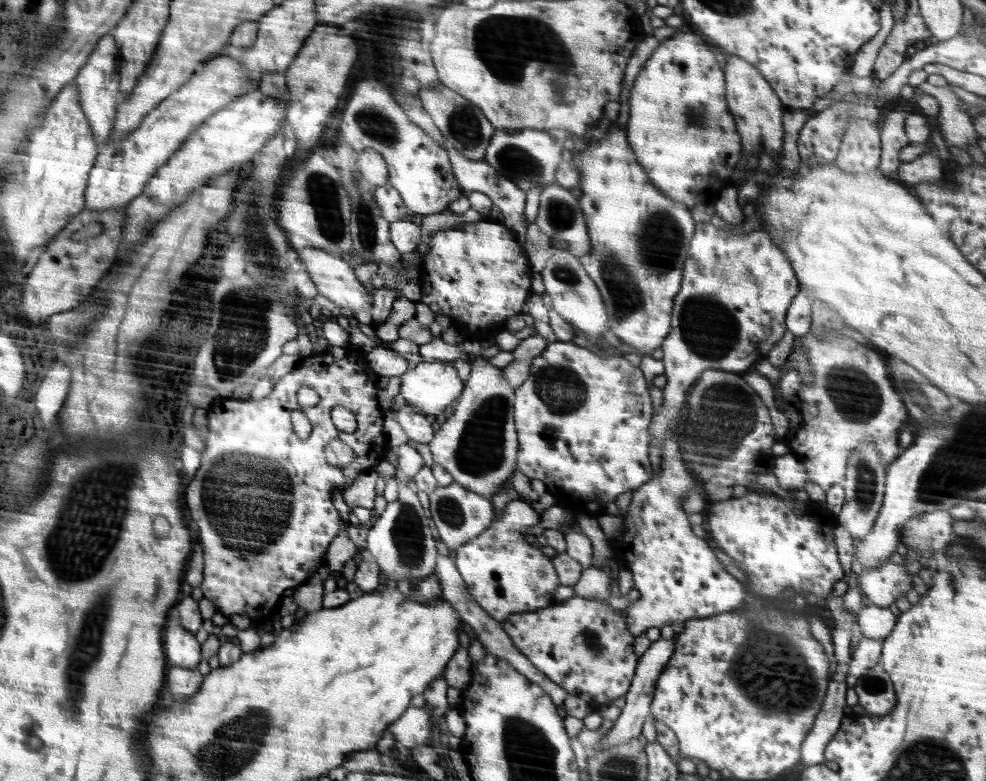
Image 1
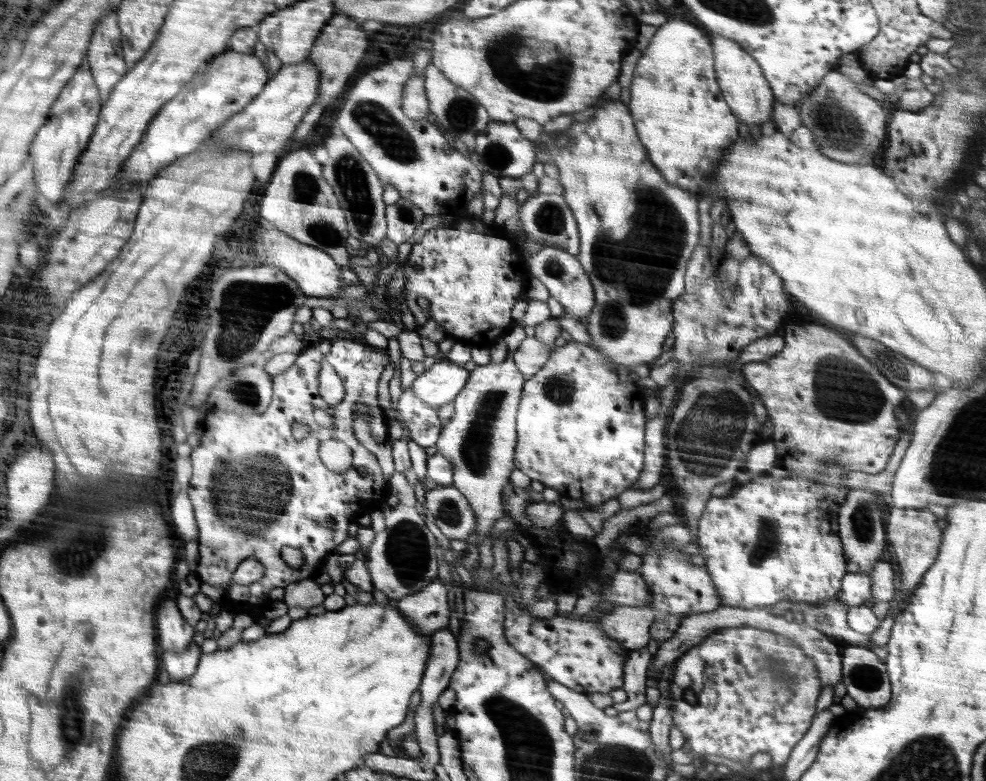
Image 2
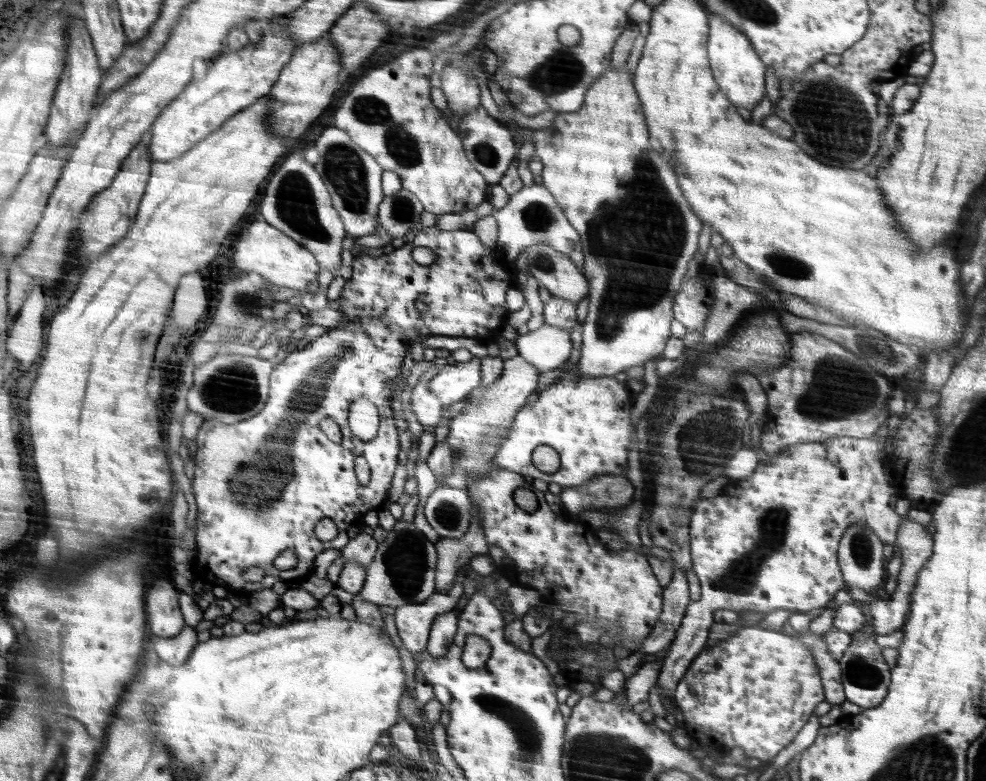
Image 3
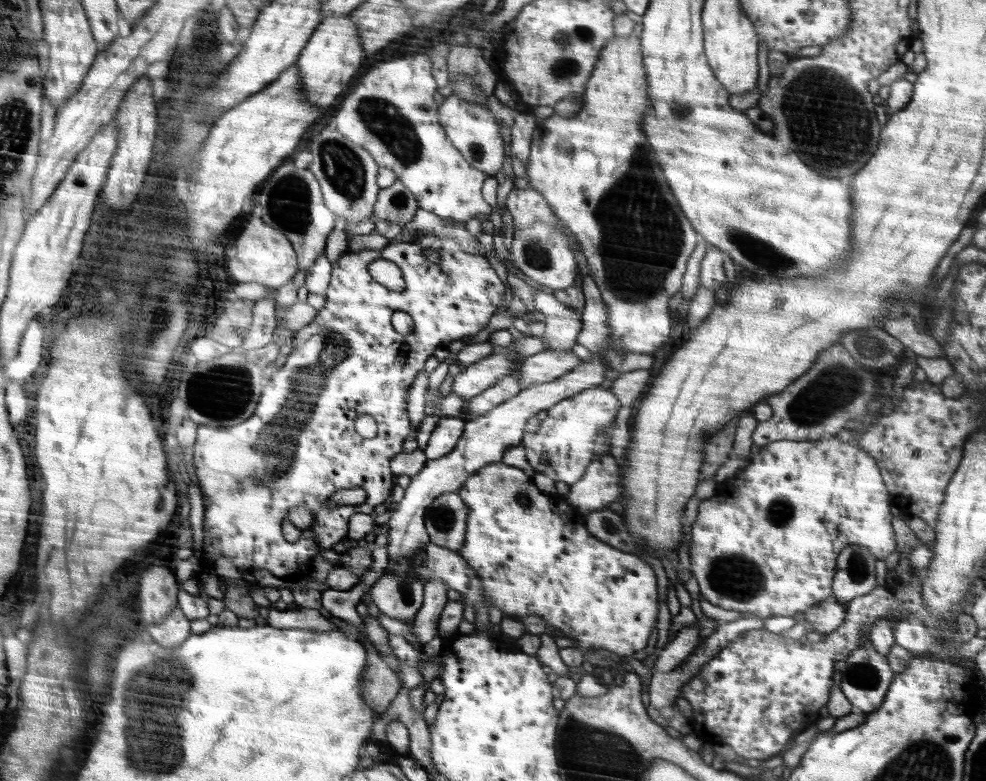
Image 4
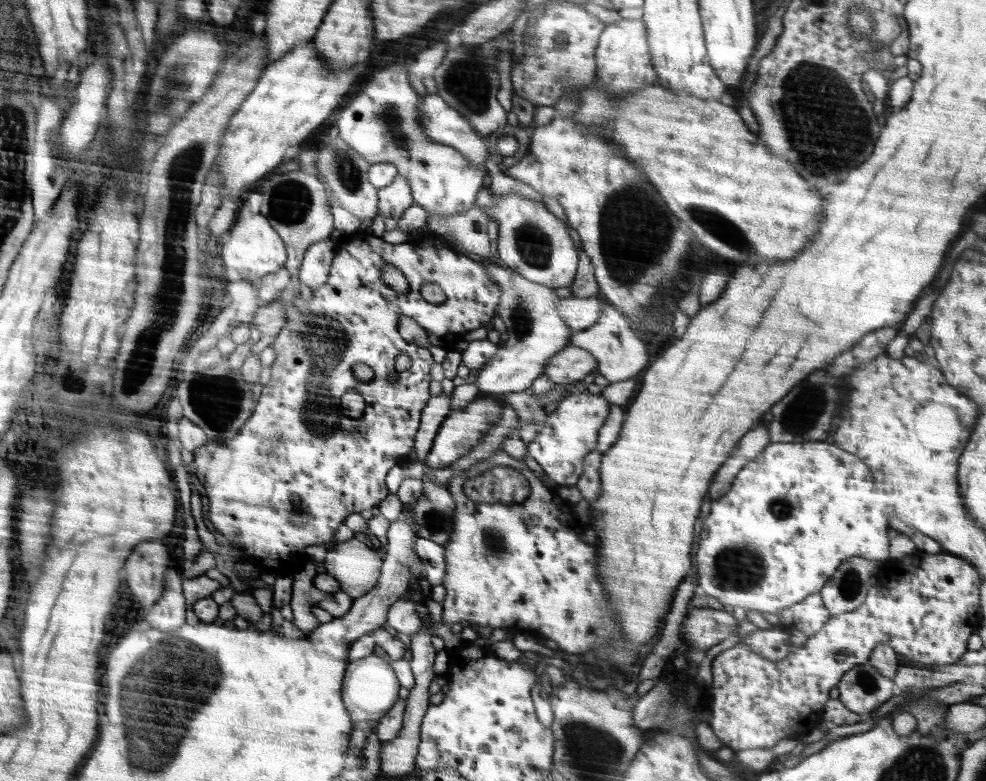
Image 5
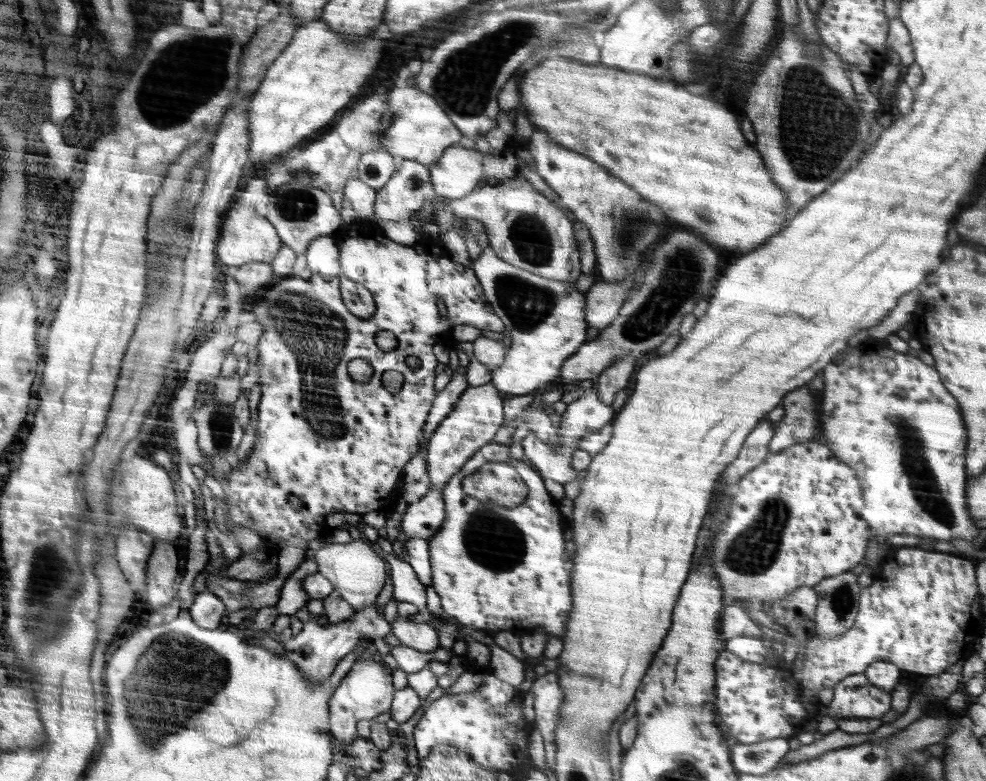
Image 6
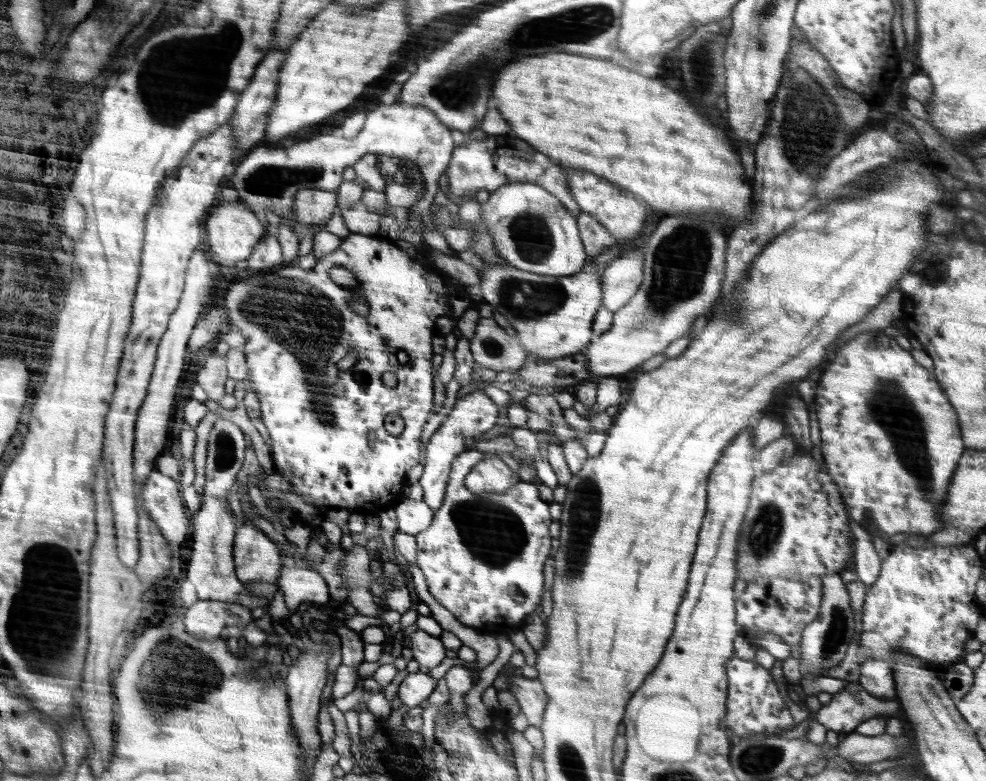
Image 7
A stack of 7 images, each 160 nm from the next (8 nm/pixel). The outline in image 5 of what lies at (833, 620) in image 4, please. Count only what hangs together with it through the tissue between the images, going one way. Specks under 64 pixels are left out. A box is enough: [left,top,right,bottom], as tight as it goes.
[775,593,832,637]

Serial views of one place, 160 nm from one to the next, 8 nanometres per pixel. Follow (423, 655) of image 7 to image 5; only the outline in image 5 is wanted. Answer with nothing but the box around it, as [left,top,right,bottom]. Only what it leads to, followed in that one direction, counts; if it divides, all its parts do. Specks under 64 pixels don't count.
[387,597,422,639]

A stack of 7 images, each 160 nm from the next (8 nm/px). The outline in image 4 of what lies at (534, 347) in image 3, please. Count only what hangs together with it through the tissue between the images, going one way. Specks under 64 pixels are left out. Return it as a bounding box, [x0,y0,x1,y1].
[533,290,580,352]

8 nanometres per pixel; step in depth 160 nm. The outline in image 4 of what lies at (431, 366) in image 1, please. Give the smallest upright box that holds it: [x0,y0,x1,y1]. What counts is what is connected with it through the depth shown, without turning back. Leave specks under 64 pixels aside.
[450,353,523,401]

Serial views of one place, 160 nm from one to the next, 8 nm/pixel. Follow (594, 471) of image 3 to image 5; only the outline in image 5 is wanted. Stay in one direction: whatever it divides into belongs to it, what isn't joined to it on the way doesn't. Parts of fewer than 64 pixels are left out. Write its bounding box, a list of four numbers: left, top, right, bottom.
[527,390,610,487]

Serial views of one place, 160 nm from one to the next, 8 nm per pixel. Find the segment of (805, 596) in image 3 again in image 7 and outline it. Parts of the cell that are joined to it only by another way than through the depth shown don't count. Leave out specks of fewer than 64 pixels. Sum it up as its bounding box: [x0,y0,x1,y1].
[737,452,855,584]

